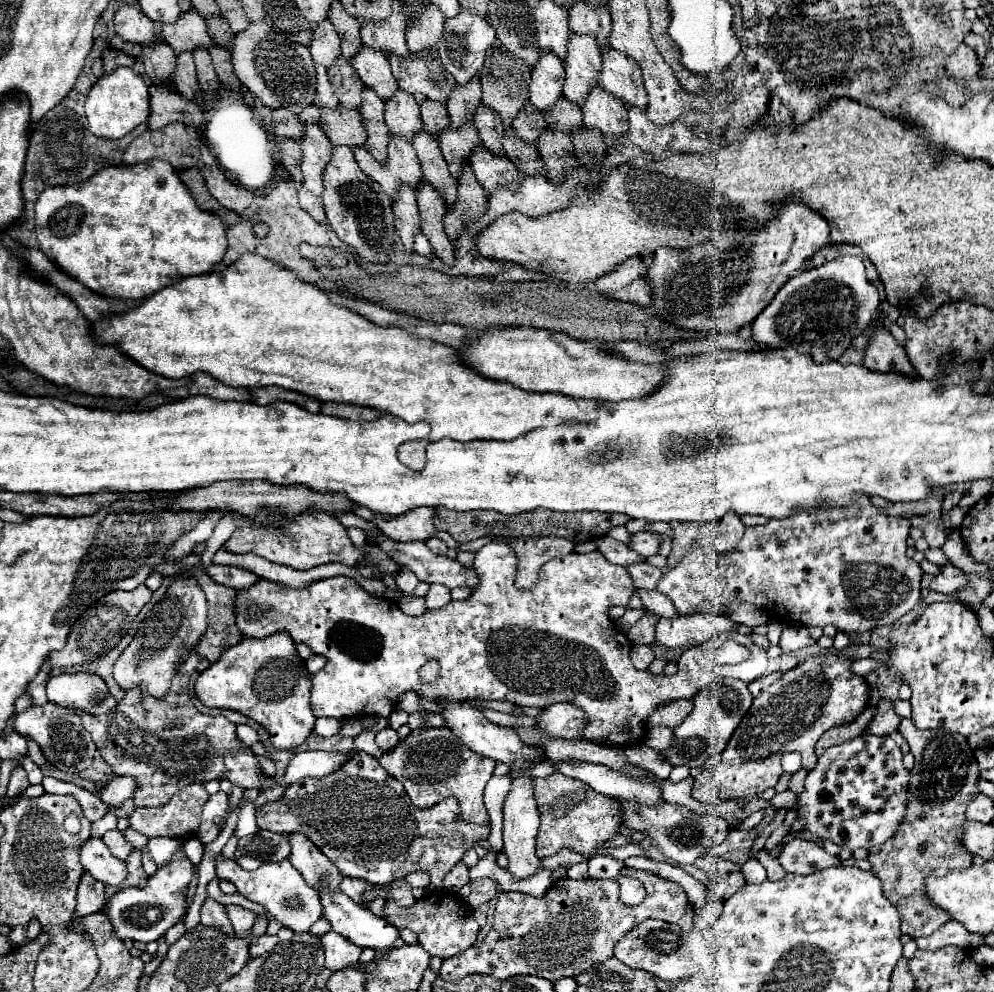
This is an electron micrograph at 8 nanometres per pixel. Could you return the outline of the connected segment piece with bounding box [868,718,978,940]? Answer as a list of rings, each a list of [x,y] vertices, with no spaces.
[[[902,718],[898,732],[904,736],[904,740],[910,744],[910,752],[916,758],[914,768],[910,770],[910,786],[908,786],[908,806],[906,806],[906,818],[902,820],[896,834],[886,840],[880,846],[874,846],[868,850],[868,862],[870,872],[878,876],[884,888],[884,896],[896,906],[902,918],[902,934],[908,934],[910,938],[922,938],[930,936],[936,928],[946,924],[950,916],[946,912],[940,912],[940,908],[934,908],[926,896],[922,896],[922,880],[926,876],[944,876],[946,872],[960,870],[972,864],[972,854],[966,852],[962,844],[962,820],[966,820],[964,810],[968,802],[972,800],[972,794],[978,792],[976,778],[978,778],[978,764],[974,760],[974,754],[962,734],[956,732],[942,732],[942,730],[918,730],[912,720]]]

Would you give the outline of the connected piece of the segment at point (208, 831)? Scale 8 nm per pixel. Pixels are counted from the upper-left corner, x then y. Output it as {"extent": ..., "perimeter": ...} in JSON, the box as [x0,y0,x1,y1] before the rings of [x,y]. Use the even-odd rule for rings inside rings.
{"extent":[198,790,228,844],"perimeter":[[[218,790],[216,794],[212,794],[204,806],[202,812],[202,828],[198,830],[198,838],[208,844],[212,842],[218,834],[220,834],[220,822],[224,818],[224,812],[228,808],[228,794]]]}

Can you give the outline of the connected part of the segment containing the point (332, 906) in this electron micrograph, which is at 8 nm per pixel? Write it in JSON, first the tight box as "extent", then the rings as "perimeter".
{"extent":[320,890,400,950],"perimeter":[[[320,890],[320,898],[322,898],[322,906],[324,906],[324,916],[330,920],[332,930],[342,934],[344,938],[354,942],[356,946],[372,948],[372,950],[392,950],[394,942],[400,938],[400,930],[396,926],[392,926],[390,922],[386,922],[380,916],[374,916],[370,910],[358,906],[346,894]]]}

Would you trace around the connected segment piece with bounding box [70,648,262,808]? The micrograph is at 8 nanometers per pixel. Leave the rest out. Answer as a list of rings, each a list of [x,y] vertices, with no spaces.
[[[196,648],[190,650],[184,664],[172,678],[172,686],[166,698],[148,698],[148,694],[136,686],[124,690],[124,698],[114,710],[100,716],[90,716],[80,708],[70,708],[82,720],[82,726],[92,734],[102,758],[110,766],[112,774],[136,778],[134,806],[162,806],[174,792],[192,782],[208,782],[212,778],[226,776],[232,784],[258,788],[262,770],[250,748],[236,736],[236,726],[224,716],[200,714],[188,694],[188,680],[194,674],[200,656]]]

